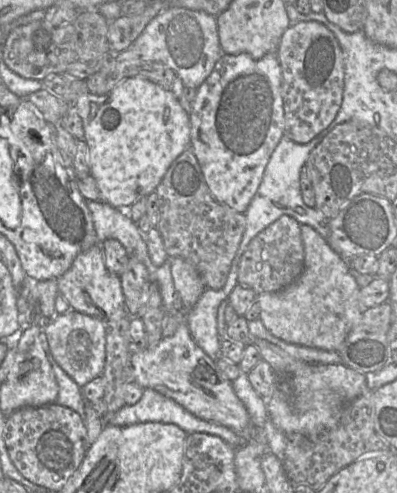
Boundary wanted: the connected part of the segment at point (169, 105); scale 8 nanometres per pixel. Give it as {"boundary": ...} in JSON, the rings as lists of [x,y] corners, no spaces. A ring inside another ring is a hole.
{"boundary":[[[130,77],[104,95],[86,92],[74,103],[82,118],[84,139],[89,147],[90,174],[95,179],[101,201],[127,210],[137,199],[156,191],[174,160],[191,144],[189,114],[171,89],[141,77]]]}

